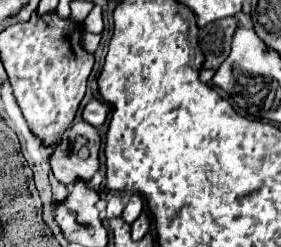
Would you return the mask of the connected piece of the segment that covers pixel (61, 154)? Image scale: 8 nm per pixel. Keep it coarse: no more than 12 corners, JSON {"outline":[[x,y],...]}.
{"outline":[[77,120],[51,148],[63,184],[99,170],[99,130]]}

